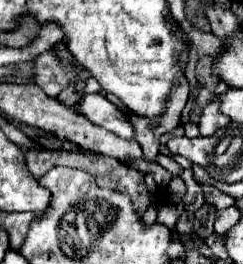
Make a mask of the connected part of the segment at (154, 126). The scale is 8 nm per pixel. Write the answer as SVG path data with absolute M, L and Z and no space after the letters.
M183 79L181 87L171 95L167 111L157 117L138 116L134 113L127 114L129 121L135 127L137 133L137 143L143 149L143 159L145 161L157 161L159 157L159 139L163 133L169 133L177 127L179 115L187 103L189 97L189 83Z

